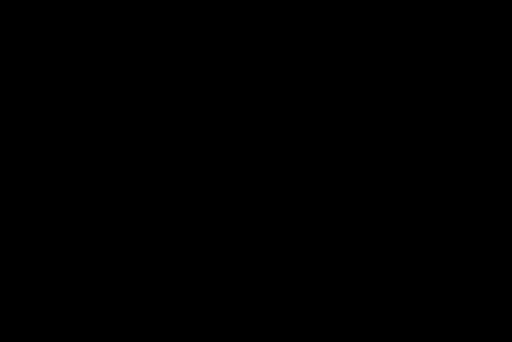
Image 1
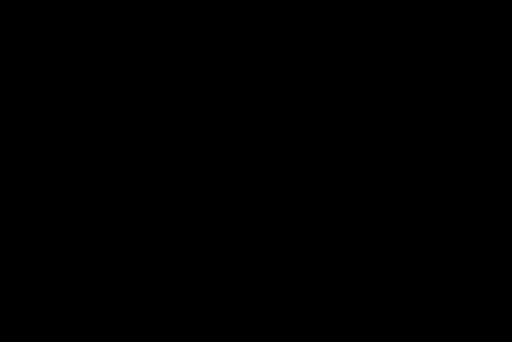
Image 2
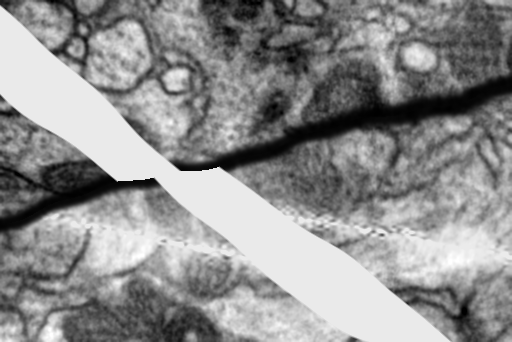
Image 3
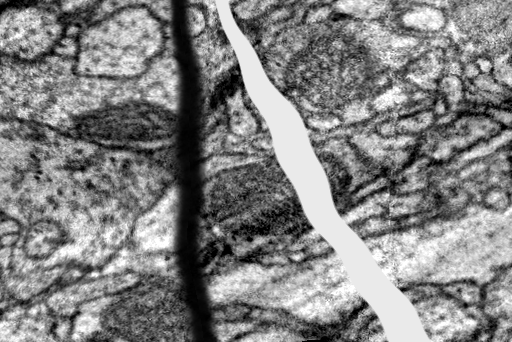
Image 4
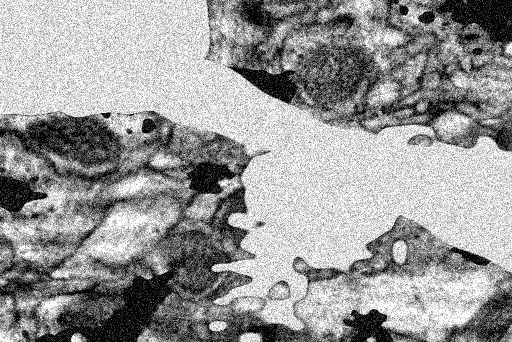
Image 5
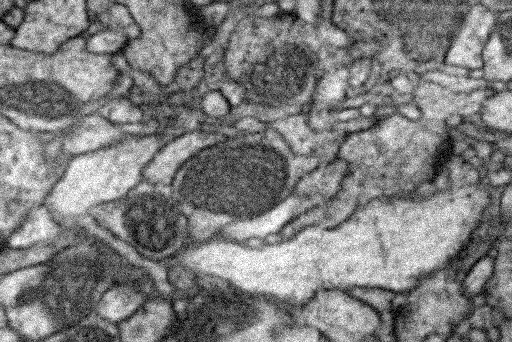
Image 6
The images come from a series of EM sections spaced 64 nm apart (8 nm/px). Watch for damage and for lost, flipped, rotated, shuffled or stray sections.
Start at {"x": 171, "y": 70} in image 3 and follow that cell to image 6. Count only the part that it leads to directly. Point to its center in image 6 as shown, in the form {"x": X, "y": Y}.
{"x": 104, "y": 43}

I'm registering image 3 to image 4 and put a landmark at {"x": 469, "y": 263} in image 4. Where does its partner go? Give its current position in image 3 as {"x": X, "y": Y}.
{"x": 458, "y": 269}

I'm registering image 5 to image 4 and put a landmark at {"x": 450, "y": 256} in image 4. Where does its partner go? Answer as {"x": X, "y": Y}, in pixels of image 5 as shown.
{"x": 407, "y": 307}

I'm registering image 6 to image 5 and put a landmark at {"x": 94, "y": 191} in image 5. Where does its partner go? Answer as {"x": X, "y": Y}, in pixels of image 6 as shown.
{"x": 56, "y": 144}

